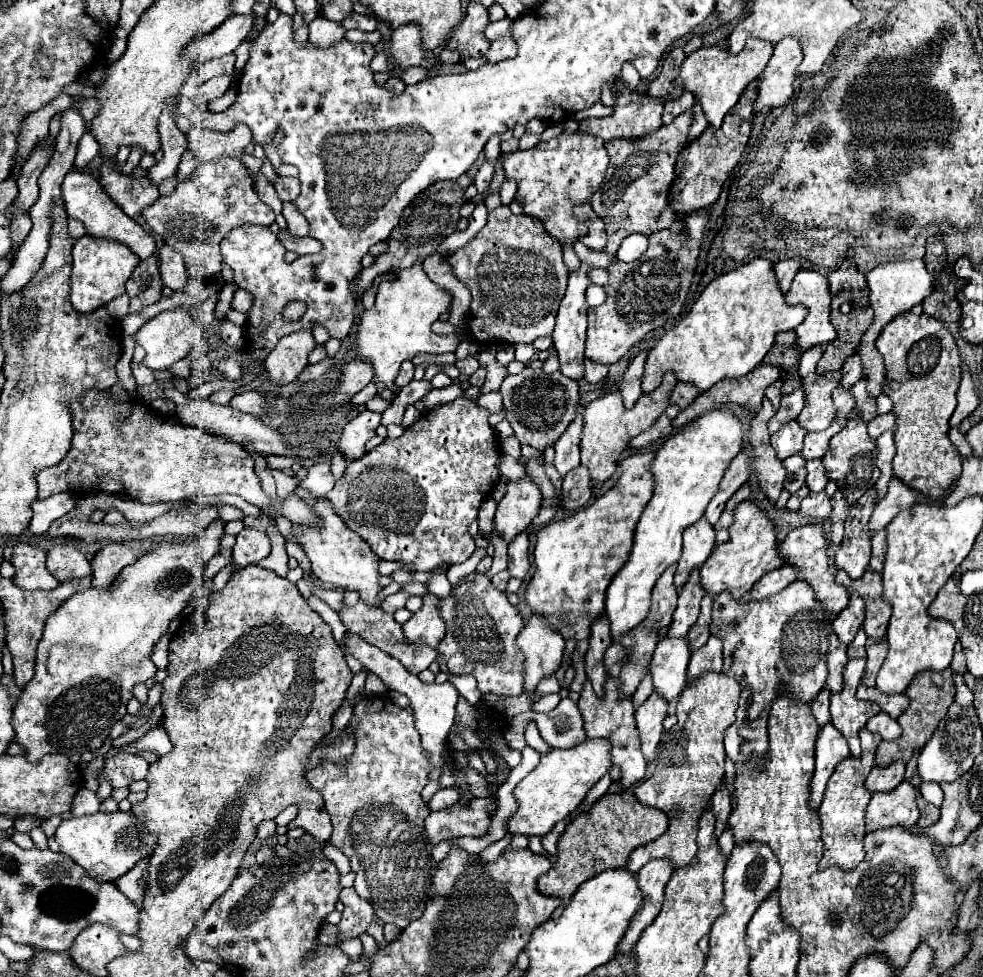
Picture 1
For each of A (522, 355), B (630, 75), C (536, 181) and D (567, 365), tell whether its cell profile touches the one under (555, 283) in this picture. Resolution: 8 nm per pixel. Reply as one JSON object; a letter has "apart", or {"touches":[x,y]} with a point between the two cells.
{"A":{"touches":[523,342]},"B":"apart","C":{"touches":[544,227]},"D":{"touches":[559,303]}}

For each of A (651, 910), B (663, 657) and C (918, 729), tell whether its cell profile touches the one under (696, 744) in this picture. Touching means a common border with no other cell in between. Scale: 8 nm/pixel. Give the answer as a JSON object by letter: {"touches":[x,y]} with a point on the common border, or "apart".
{"A":{"touches":[658,857]},"B":{"touches":[683,689]},"C":"apart"}

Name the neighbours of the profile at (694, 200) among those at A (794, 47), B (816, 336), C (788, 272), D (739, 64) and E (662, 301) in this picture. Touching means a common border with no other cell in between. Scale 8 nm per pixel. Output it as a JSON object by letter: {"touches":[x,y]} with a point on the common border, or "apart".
{"A":{"touches":[756,97]},"B":"apart","C":"apart","D":{"touches":[734,106]},"E":{"touches":[692,211]}}

